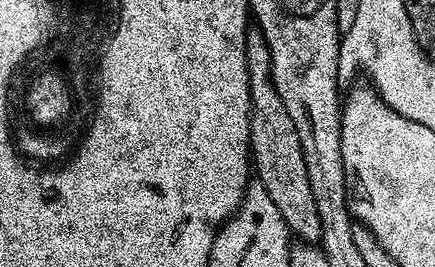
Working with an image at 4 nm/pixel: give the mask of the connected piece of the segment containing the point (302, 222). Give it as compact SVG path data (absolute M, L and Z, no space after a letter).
M248 30L245 41L245 65L249 69L251 98L251 158L257 182L265 185L277 213L285 217L285 225L296 240L318 244L321 240L321 217L313 205L313 189L309 189L309 172L305 170L305 153L297 138L297 125L285 110L285 101L277 93L271 79L271 54L263 32Z

